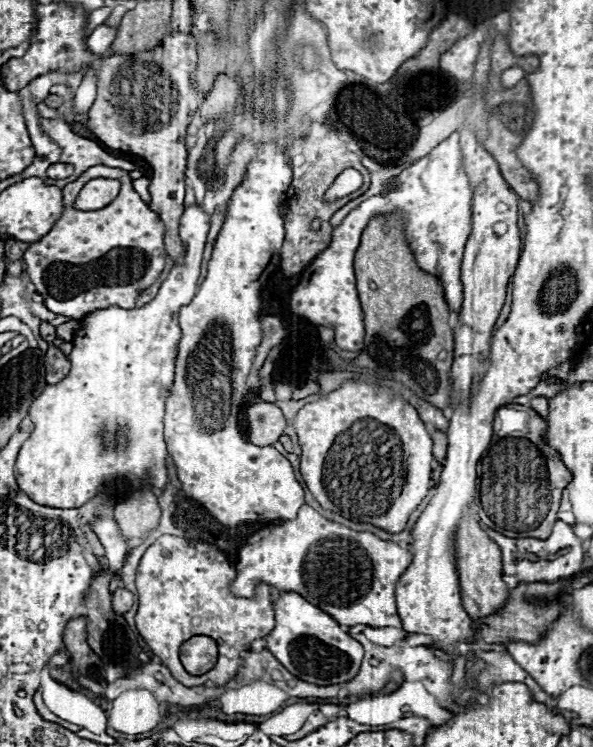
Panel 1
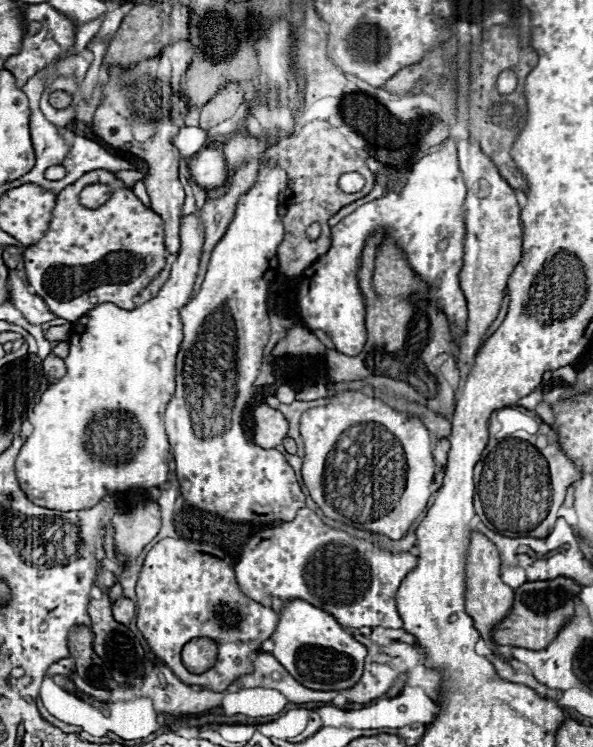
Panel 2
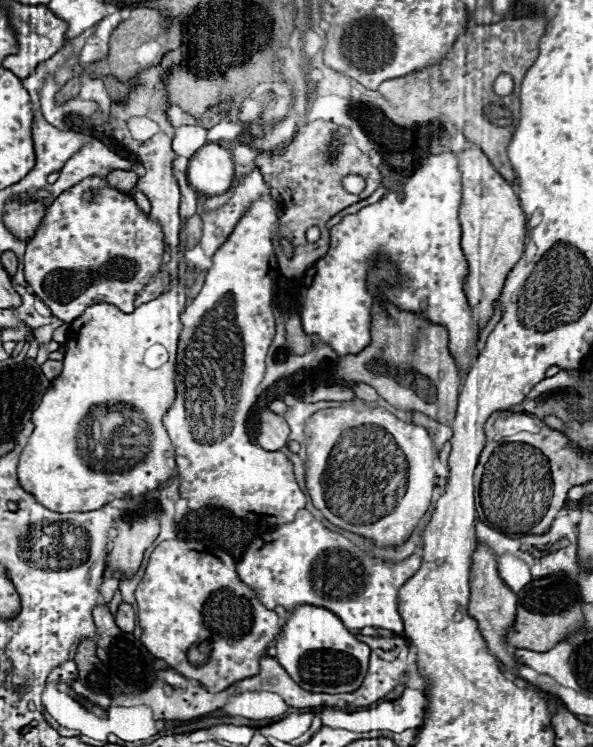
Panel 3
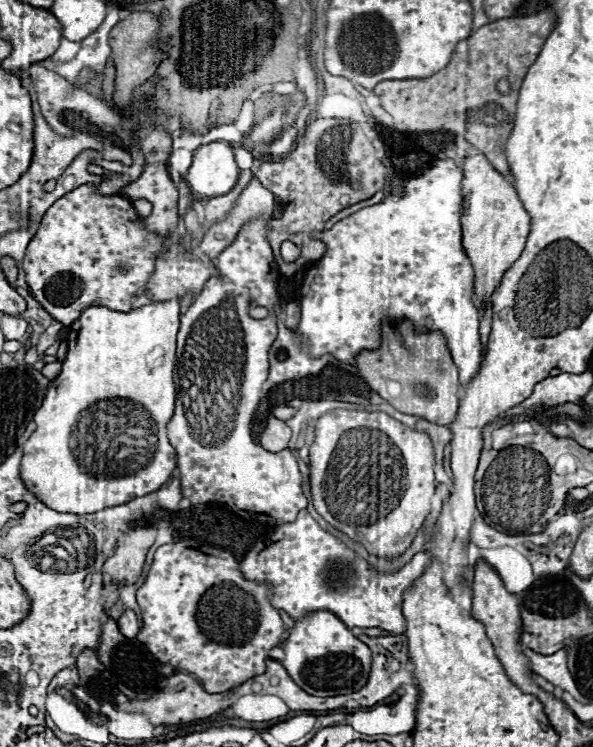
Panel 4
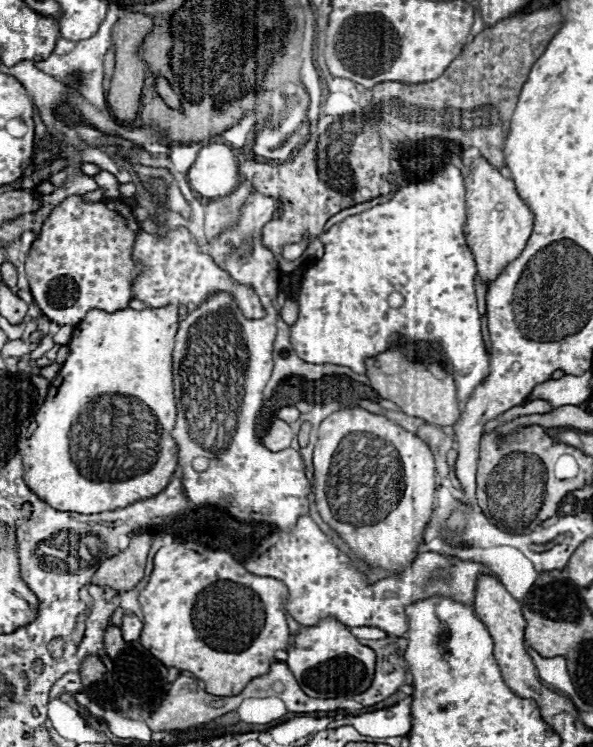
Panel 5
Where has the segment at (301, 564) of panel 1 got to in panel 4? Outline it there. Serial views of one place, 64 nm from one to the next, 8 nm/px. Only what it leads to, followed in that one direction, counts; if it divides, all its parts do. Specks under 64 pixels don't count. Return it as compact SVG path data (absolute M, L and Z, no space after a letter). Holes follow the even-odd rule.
M302 510L296 522L276 528L262 540L262 548L252 548L240 562L240 570L248 580L272 582L272 604L286 610L294 620L310 612L328 610L336 614L348 628L382 628L394 636L404 634L406 620L402 616L402 596L430 566L432 556L418 552L402 570L394 574L372 574L374 568L356 556L348 546L322 530L316 520Z

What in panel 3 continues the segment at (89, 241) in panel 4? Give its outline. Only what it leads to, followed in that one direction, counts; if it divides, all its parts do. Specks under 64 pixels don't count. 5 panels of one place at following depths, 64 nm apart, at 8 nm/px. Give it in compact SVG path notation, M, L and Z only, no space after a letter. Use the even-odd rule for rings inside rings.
M92 176L92 178L86 178L84 182L76 184L72 190L66 190L64 194L60 194L46 210L46 216L42 218L42 224L40 228L36 230L34 238L28 242L28 248L26 248L26 256L24 256L24 276L26 276L26 282L28 286L34 290L34 294L52 310L52 314L56 318L60 318L64 324L70 324L74 322L88 306L92 304L100 304L100 302L106 302L106 304L114 304L116 308L120 308L122 312L132 312L134 310L134 298L136 294L150 282L150 278L160 270L160 264L162 264L162 256L164 256L164 234L160 230L160 226L156 222L152 222L134 202L134 198L130 198L128 194L120 192L120 190L114 190L114 188L108 188L106 186L106 180L104 178L98 178L98 176ZM86 192L92 192L94 196L90 200L84 200L84 194Z

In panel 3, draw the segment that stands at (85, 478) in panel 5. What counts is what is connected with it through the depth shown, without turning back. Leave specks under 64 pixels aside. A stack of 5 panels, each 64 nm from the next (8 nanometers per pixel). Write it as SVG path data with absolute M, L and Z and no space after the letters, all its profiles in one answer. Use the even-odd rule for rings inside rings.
M172 284L172 288L164 294L160 294L156 300L150 300L142 306L138 306L132 314L124 314L122 310L118 310L112 304L94 304L90 308L86 308L86 312L76 318L70 324L70 332L68 332L68 340L66 340L66 356L64 356L64 368L62 374L52 380L52 386L48 388L48 392L42 396L40 406L34 410L32 414L32 422L34 422L34 432L28 440L28 444L24 446L22 454L20 454L20 462L18 462L18 480L24 486L24 490L28 490L42 506L48 506L50 510L56 512L88 512L88 510L98 510L100 506L106 506L114 500L126 500L126 498L136 498L142 496L150 490L156 490L162 482L166 482L172 472L174 472L174 448L170 444L170 438L162 426L162 418L166 416L166 412L170 410L172 402L176 397L176 346L178 346L178 338L180 338L180 330L182 330L182 322L180 322L180 312L186 306L186 286L182 284ZM86 418L86 458L80 456L80 448L78 448L78 434L80 434L80 424Z

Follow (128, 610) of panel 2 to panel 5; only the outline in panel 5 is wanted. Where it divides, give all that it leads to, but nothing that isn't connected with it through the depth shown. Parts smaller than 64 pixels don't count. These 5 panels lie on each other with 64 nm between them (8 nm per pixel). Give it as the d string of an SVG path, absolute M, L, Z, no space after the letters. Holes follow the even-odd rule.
M126 614L124 616L124 624L122 624L120 630L122 630L126 642L138 642L140 640L140 632L142 632L142 622L134 614Z

